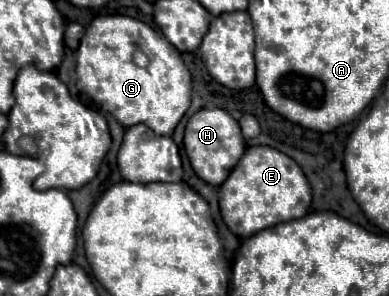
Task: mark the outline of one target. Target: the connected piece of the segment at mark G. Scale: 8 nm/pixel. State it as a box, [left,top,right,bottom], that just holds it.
[76,16,192,136]

